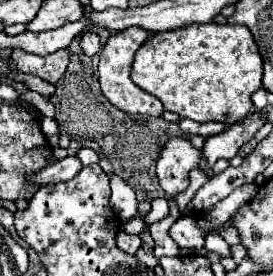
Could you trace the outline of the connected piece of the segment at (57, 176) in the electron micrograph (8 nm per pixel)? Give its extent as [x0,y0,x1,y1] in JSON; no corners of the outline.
[27,156,81,186]

